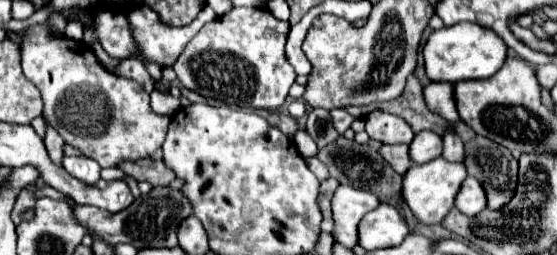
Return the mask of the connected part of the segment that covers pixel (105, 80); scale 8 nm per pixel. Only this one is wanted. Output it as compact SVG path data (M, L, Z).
M46 25L30 27L24 35L22 71L42 93L44 119L50 119L68 145L98 161L100 167L152 157L162 147L172 117L154 113L148 93L136 81L110 75L88 45L66 37L54 39Z

